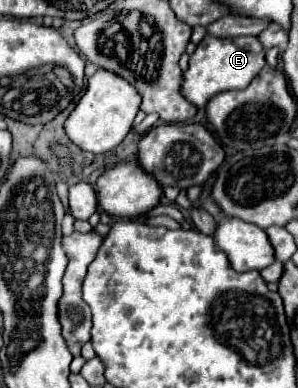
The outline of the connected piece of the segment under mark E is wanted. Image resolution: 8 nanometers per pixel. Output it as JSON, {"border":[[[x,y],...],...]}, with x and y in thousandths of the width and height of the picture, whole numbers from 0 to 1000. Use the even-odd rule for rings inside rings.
{"border":[[[691,88],[638,144],[624,186],[611,186],[611,247],[658,278],[685,278],[691,263],[738,237],[819,232],[886,165],[886,124],[859,93],[725,98]]]}

